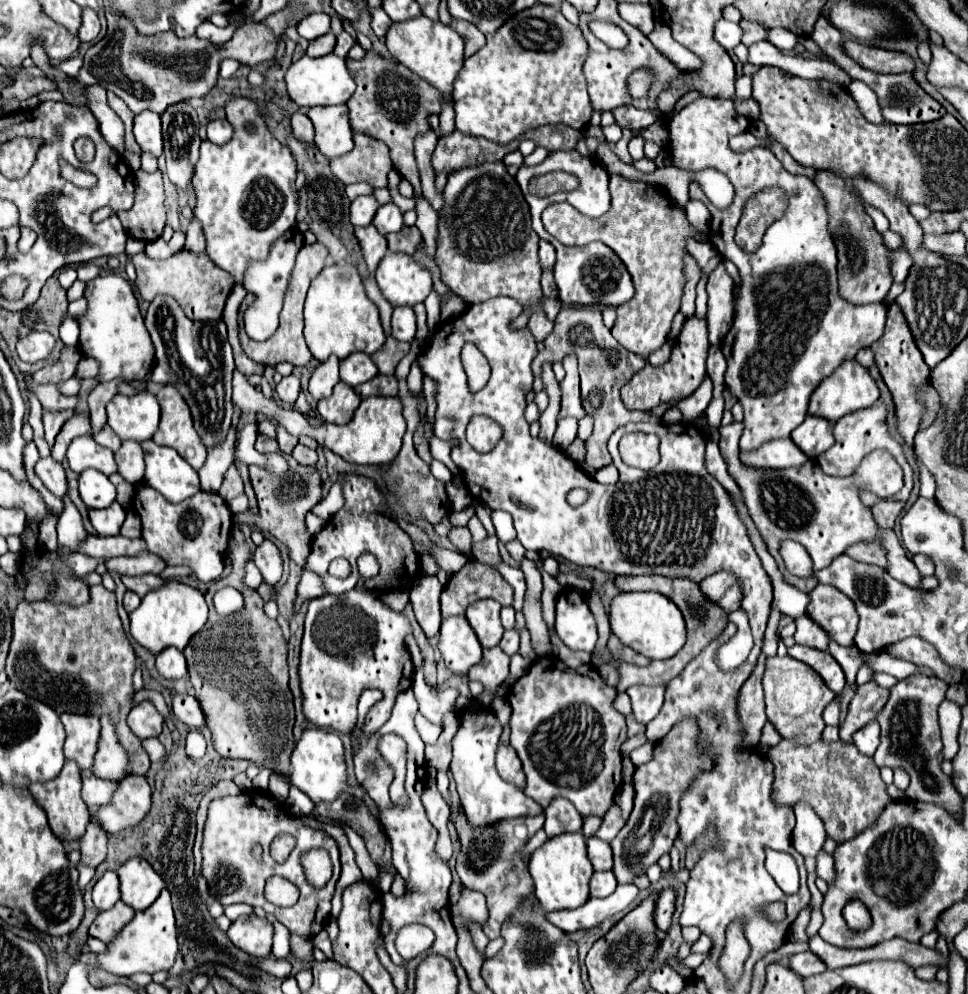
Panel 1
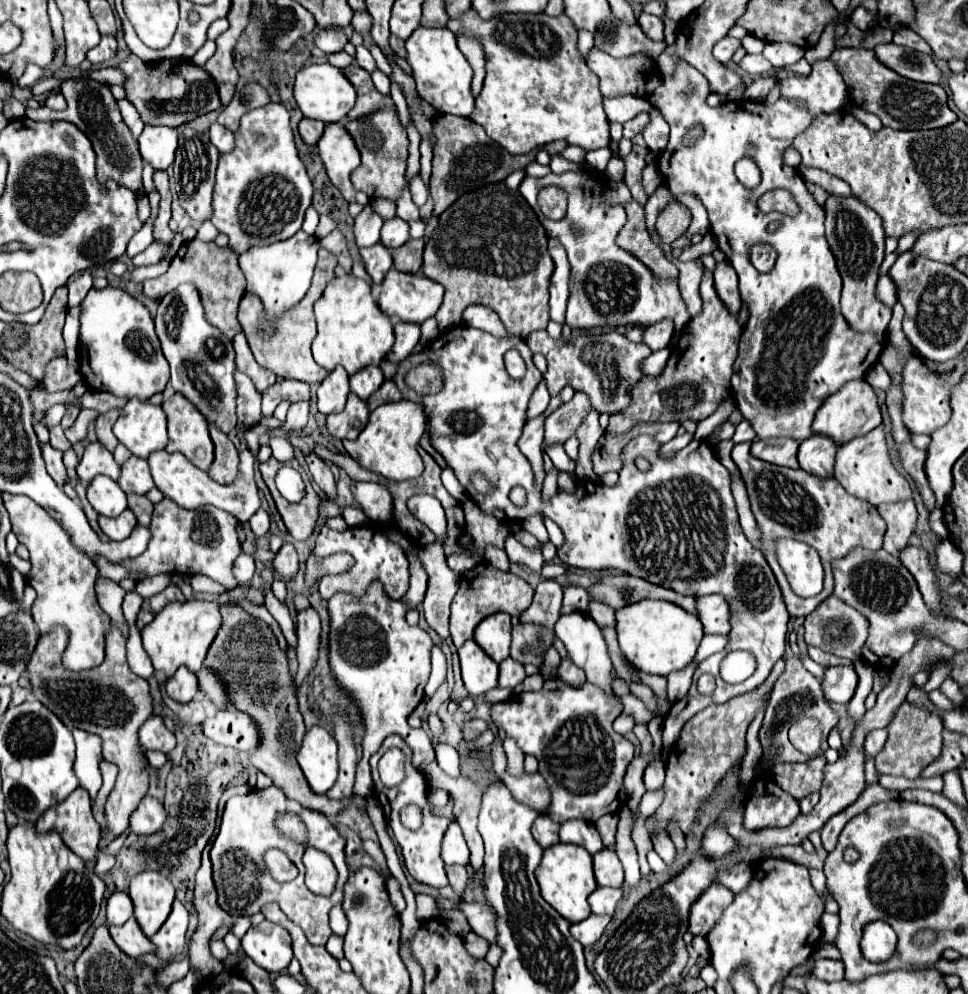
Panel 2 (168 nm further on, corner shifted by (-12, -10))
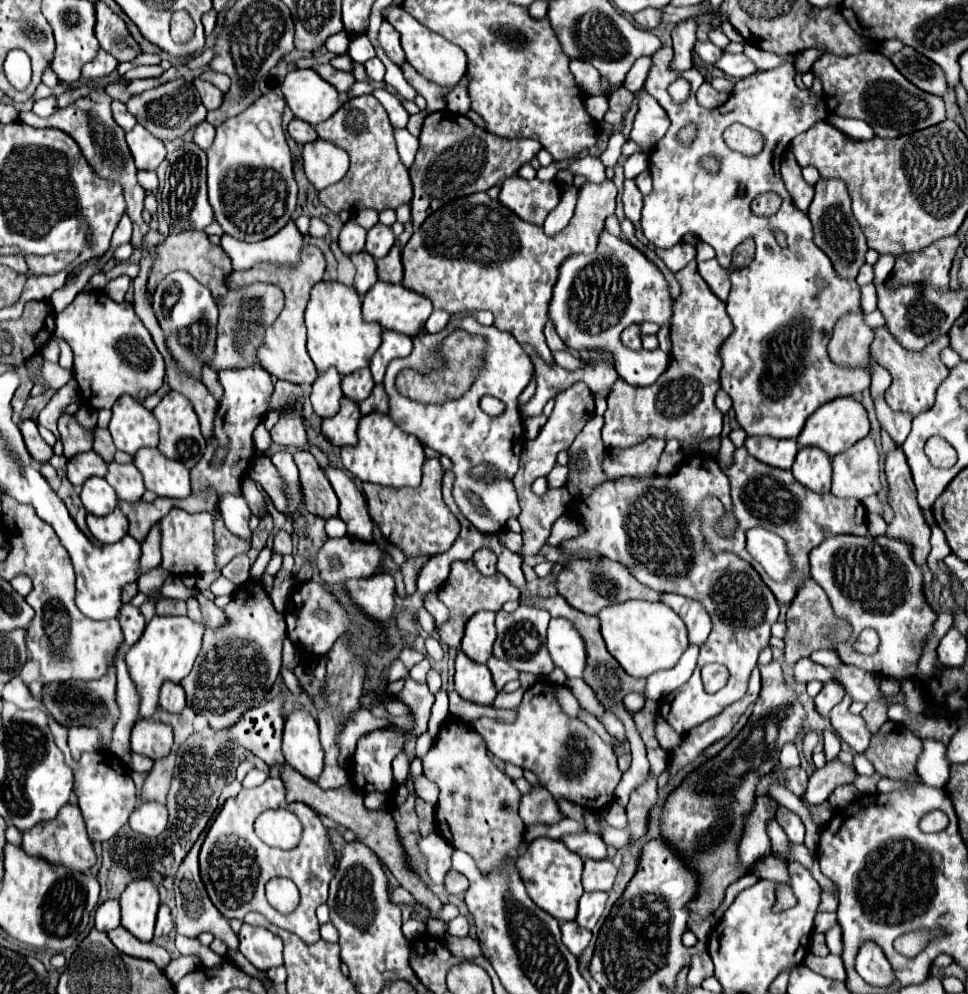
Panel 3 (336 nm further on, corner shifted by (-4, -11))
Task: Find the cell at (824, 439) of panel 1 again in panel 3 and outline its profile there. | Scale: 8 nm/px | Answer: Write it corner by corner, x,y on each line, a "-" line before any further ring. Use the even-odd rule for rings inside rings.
802,447
792,465
792,475
814,493
828,493
832,481
830,457
822,449

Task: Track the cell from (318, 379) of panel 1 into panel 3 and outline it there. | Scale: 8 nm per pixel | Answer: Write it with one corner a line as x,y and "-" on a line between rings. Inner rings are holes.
336,367
318,375
318,379
312,385
312,393
310,393
310,401
312,401
316,415
332,417
338,413
340,399
344,397
342,389
340,389
340,381
342,381
342,377
336,371

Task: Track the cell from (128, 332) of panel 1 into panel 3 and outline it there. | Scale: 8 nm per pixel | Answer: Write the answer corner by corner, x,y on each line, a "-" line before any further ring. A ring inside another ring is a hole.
102,291
80,293
64,311
56,313
54,335
64,339
74,351
80,399
94,409
110,409
114,401
128,393
144,401
164,383
166,365
148,329
134,313
132,303
116,303

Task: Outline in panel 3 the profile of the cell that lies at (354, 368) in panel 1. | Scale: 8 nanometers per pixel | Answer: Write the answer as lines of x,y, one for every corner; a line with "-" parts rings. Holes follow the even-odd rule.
360,369
348,377
342,377
344,395
356,403
364,401
372,393
372,389
374,389
374,379
370,375
370,369

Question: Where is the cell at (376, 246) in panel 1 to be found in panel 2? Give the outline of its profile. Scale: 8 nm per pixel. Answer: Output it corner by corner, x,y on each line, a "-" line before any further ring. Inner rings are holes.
378,242
376,246
360,248
360,254
362,254
362,258
364,258
366,270
368,270
368,274
372,276
374,284
380,284
380,282
384,280
386,272
394,266
390,250
388,250
382,242

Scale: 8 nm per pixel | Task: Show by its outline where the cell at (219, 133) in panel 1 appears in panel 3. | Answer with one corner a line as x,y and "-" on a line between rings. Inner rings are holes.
202,121
196,129
194,129
194,143
200,147
200,149
208,149
214,141
214,127
208,123
208,121

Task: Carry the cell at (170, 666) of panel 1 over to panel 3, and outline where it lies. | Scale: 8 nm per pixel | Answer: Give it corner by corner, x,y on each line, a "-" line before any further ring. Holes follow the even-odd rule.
164,683
160,689
160,705
168,711
168,713
182,713
182,709
186,707
186,699
184,699
184,689
176,683

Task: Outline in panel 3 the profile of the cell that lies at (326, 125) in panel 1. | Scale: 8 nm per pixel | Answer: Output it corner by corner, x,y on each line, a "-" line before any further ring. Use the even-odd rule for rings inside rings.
316,139
302,149
302,161
304,161
304,173
308,181
320,191
336,181
340,181
350,165
348,153
340,147
334,147
328,141

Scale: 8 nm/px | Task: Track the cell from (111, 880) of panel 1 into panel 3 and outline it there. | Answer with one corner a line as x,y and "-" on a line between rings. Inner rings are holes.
104,901
96,909
96,929
98,931
112,931
120,925
120,903
118,901

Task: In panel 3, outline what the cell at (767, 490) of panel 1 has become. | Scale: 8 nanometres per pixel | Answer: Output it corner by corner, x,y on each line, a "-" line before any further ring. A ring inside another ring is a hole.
740,447
732,453
732,463
724,469
724,473
732,483
734,515
738,519
738,529
732,539
722,539
716,533
710,533
710,529
706,529
704,539
714,553
730,551
730,553
736,553
740,559
748,561
760,573
760,577
770,587
770,591
776,595
778,603
790,605
802,577
806,573
810,575
810,563
808,563
810,549
818,547
826,537
838,535
838,533
868,535
866,509
860,501
838,499
838,497
832,497
830,493
818,495
814,491
808,491
804,485
800,485
792,477
792,471
784,471
784,469
776,469
776,467
760,463
754,457
750,457
744,447
-
752,527
764,527
768,531
774,531
788,545
788,553
792,557
792,563
796,563
796,573
792,573
792,577
788,577
784,583
776,583
776,581
768,579
766,571
762,567
758,567
756,561
750,559
750,555
746,551
746,531

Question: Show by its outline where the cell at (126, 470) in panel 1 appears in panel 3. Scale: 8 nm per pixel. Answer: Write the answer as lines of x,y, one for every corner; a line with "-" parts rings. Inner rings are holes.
110,463
108,473
106,473
106,481
114,487
114,491
116,491
120,501
136,503
136,501
142,499
142,495
146,491
142,475
134,467
134,463
128,463
128,465

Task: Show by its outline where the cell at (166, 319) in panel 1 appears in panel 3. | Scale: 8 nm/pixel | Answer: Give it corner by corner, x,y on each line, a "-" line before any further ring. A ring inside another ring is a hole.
174,271
158,283
152,295
152,305
160,321
160,327
164,329
166,343
172,357
178,361
182,369
190,371
196,379
200,379
200,369
212,359
216,347
218,305
212,293
186,271

